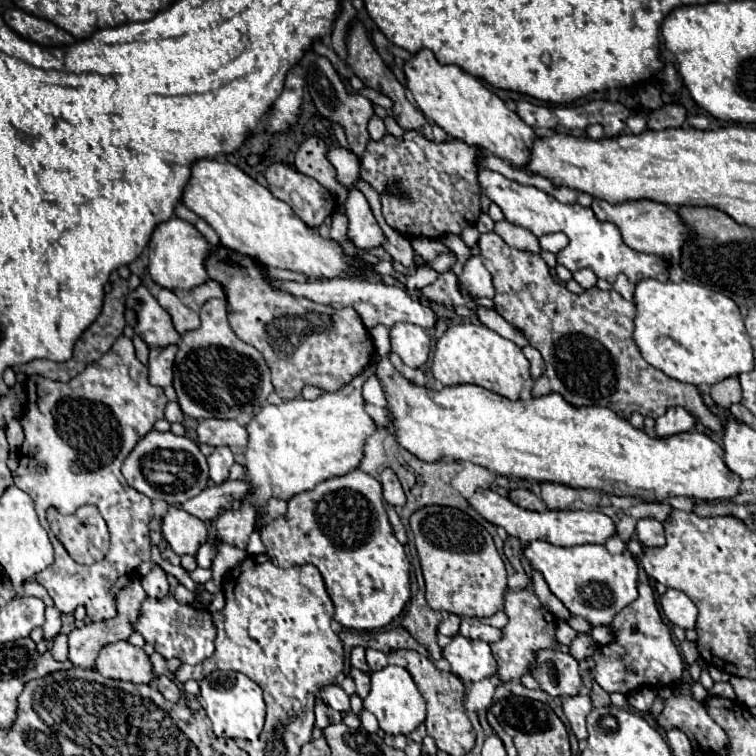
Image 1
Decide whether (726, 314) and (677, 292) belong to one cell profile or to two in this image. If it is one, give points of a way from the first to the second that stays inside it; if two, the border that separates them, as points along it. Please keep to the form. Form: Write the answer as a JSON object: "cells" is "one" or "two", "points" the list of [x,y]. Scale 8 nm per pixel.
{"cells":"one","points":[[701,307]]}

